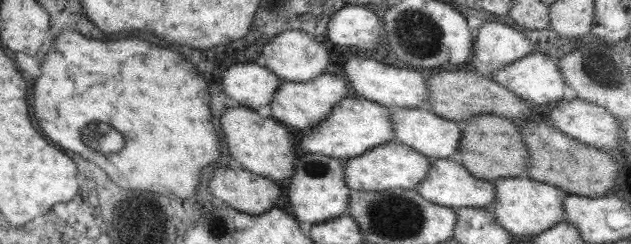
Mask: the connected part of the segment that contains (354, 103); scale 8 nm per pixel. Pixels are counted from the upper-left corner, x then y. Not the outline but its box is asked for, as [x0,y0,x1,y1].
[296,95,395,161]

